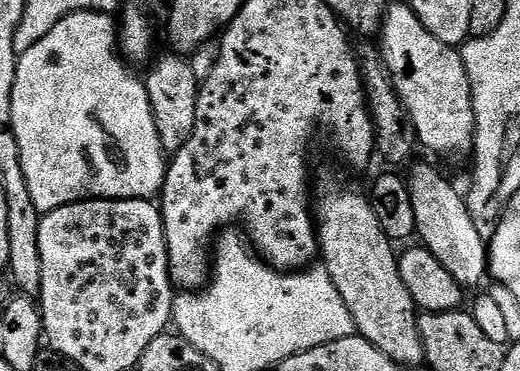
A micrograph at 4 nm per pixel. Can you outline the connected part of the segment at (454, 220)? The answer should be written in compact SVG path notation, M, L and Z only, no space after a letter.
M428 163L411 164L412 172L406 175L410 189L410 201L414 201L414 221L419 242L447 269L466 289L472 289L489 274L486 240L480 231L474 229L474 221L470 218L468 200L442 172Z

